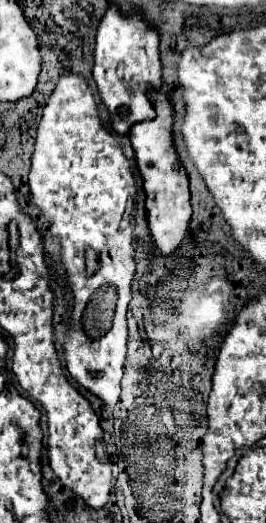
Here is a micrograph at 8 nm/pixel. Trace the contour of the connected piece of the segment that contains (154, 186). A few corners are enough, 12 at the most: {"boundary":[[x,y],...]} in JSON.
{"boundary":[[168,95],[128,137],[144,181],[154,253],[166,259],[188,233],[188,177],[172,145]]}

